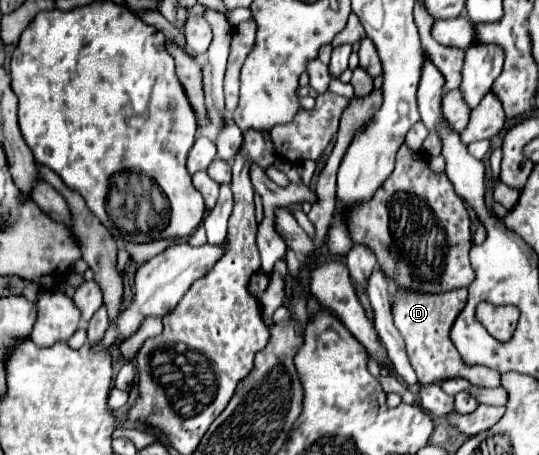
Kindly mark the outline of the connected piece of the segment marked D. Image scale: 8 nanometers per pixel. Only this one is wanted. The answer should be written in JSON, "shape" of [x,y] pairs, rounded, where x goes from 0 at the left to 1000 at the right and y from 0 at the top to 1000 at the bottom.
{"shape":[[[727,635],[727,701],[731,719],[742,727],[761,802],[776,824],[779,846],[801,846],[842,829],[865,829],[879,846],[924,851],[928,824],[909,815],[905,807],[865,807],[846,771],[846,763],[831,745],[835,710],[842,710],[850,684],[857,684],[865,666],[865,635],[835,635],[827,644],[779,644],[757,635]]]}

